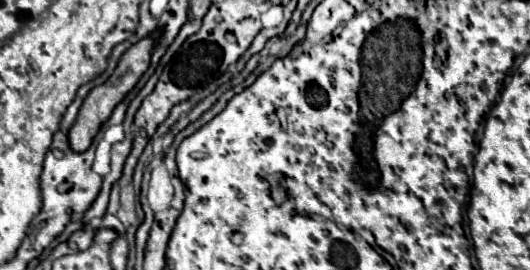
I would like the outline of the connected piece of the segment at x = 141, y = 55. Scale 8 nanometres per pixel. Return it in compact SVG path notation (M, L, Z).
M146 37L146 39L138 41L136 45L132 45L132 47L122 55L118 67L116 67L114 73L108 77L108 81L102 83L102 85L98 85L98 87L94 87L94 89L88 93L88 97L84 99L84 103L82 103L82 107L80 107L80 113L78 113L74 125L72 125L70 133L68 133L68 143L70 143L70 149L72 149L74 153L84 153L84 151L90 147L94 135L98 133L98 129L102 127L102 123L110 117L112 109L114 109L114 107L132 91L132 87L138 83L140 75L142 75L142 73L148 69L148 65L150 65L150 51L152 51L152 45L154 45L154 39L152 39L152 37Z

